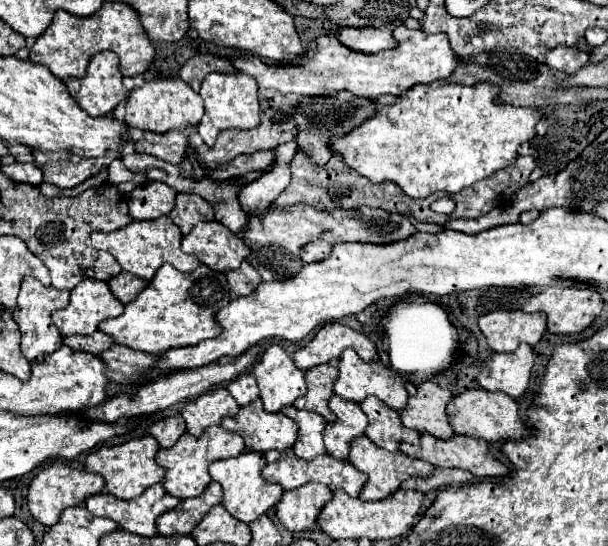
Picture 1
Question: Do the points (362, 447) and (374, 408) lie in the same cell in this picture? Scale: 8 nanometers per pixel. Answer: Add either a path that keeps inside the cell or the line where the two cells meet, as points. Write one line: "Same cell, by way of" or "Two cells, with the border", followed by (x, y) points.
Two cells, with the border (365, 434), (377, 447), (381, 447), (385, 451), (396, 453), (400, 450)

